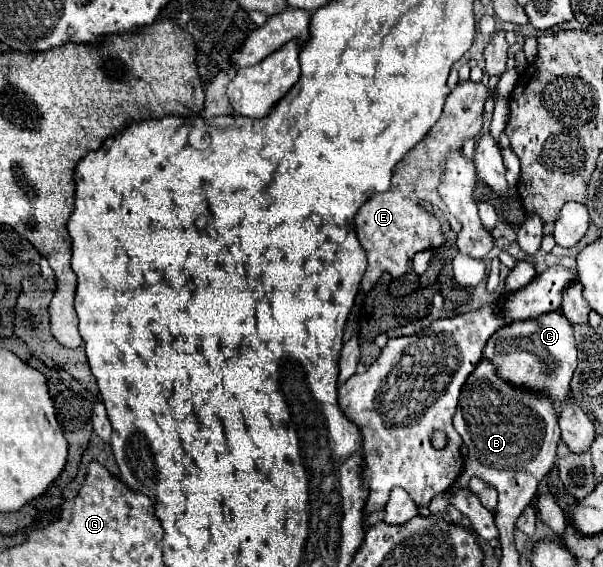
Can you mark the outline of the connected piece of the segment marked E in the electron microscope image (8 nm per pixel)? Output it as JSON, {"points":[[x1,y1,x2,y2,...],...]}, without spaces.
{"points":[[465,81,465,83,457,83,457,87,447,95,445,105,443,105,443,115,439,117,439,121,431,127,431,131,427,133,427,137,417,143,393,169,393,177,391,177,391,189,381,193,381,195,373,195,355,215,355,233,359,237,359,243,363,245,365,253,367,253,367,271,363,275,361,281,361,291,363,295,367,295,373,285,377,283,377,279,383,273,389,273,393,279,405,275,409,271,409,265,413,261,413,257,419,251,427,251,427,249,439,249,443,245,443,231,441,231,441,223,437,217,437,211,445,211,443,201,437,195,437,183,441,179,441,167,445,161,445,155,449,149,461,149,463,141,469,137,479,137,481,127,483,127,483,105,489,97,489,89,481,83,475,81]]}

